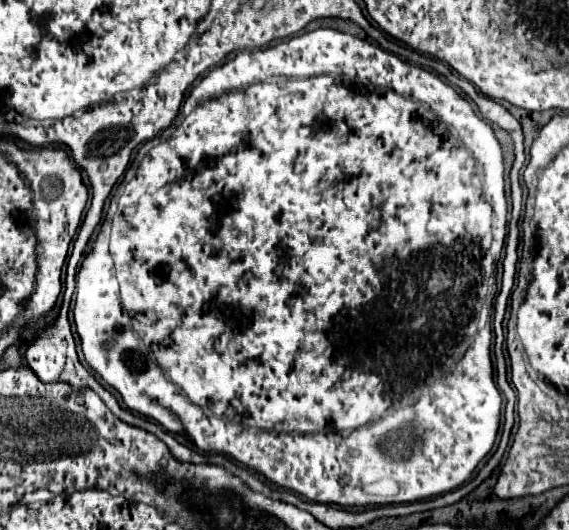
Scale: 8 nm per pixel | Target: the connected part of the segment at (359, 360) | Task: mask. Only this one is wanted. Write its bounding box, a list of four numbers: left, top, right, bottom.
[75,29,507,507]

